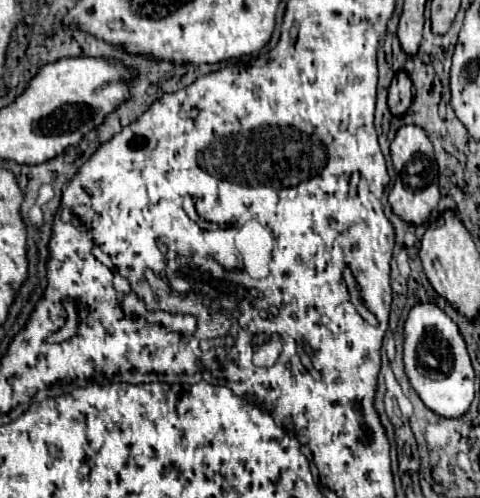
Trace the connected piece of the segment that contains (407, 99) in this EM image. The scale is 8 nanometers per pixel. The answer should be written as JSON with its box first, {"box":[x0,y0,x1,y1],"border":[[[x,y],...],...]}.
{"box":[389,71,413,115],"border":[[[397,71],[391,87],[389,87],[389,107],[393,115],[405,115],[413,99],[413,83],[407,71]]]}

